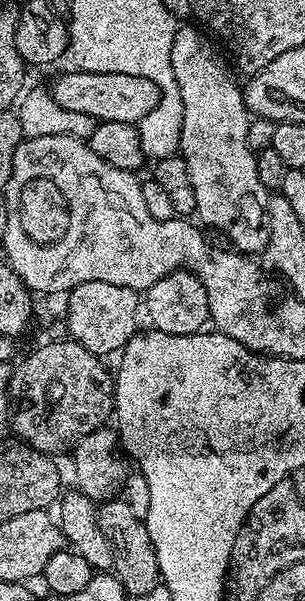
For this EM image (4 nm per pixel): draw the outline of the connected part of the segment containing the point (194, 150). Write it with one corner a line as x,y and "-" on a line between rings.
179,26
174,32
172,41
172,69
176,75
178,90
181,91
184,111
179,150
180,155
185,159
189,179
192,180
195,192
195,214
203,226
208,225
224,233
237,252
256,255
267,245
270,234
267,215
270,191
260,182
255,161
257,154
247,143
247,131
251,122
250,112
241,86
234,81
233,68
229,60
224,53
223,55
220,53
221,48
215,40
205,30
196,27

